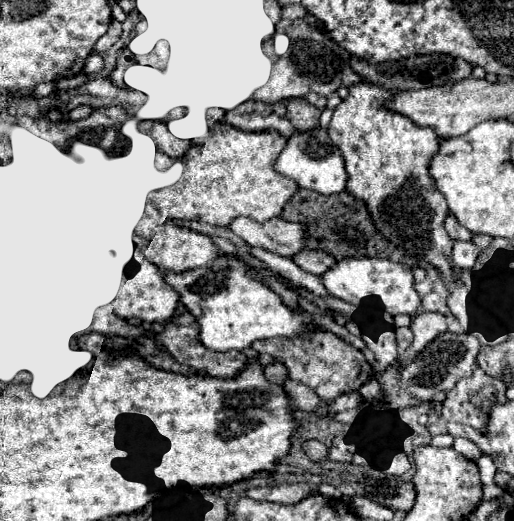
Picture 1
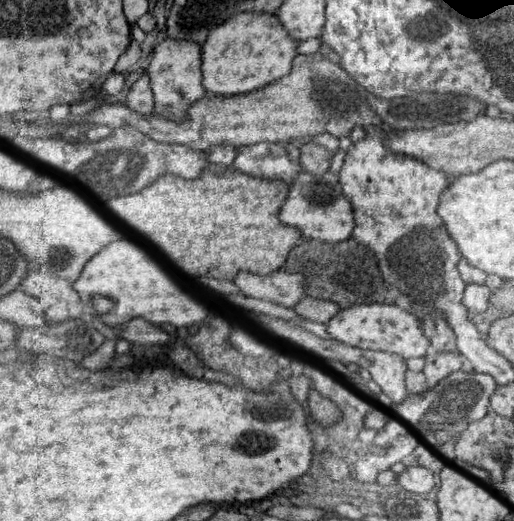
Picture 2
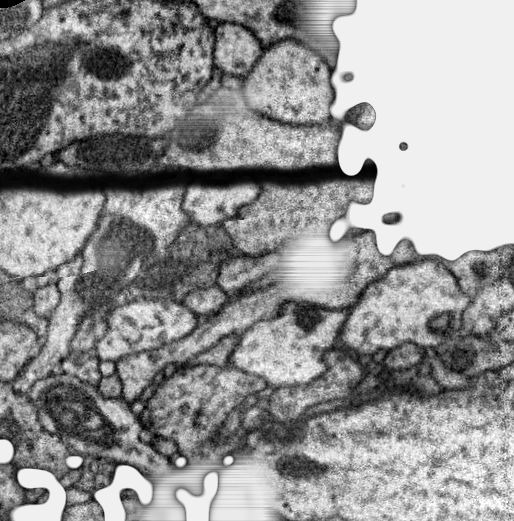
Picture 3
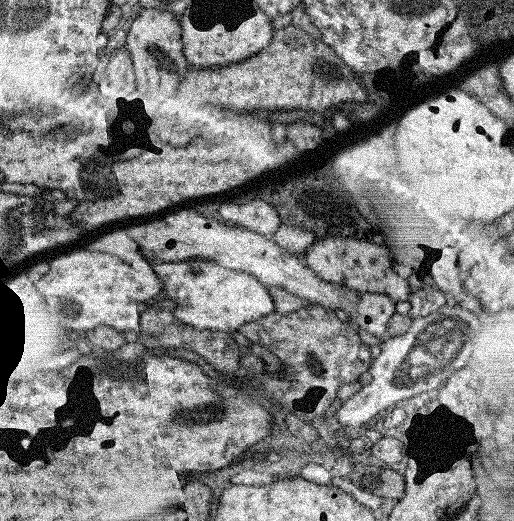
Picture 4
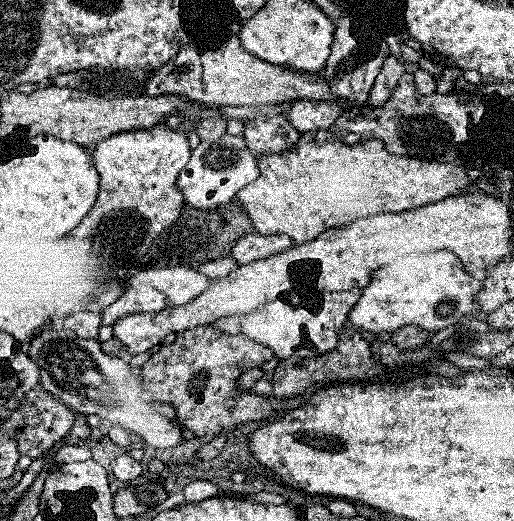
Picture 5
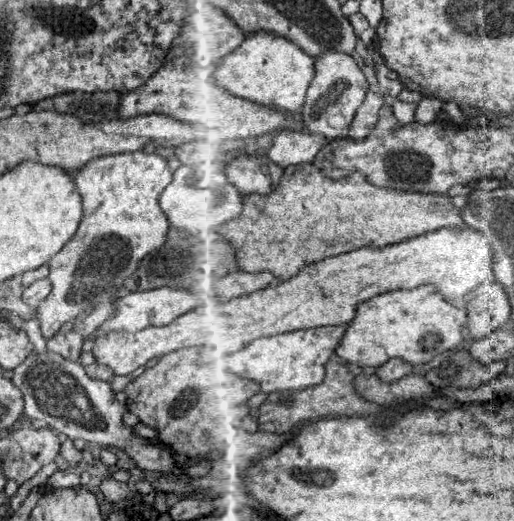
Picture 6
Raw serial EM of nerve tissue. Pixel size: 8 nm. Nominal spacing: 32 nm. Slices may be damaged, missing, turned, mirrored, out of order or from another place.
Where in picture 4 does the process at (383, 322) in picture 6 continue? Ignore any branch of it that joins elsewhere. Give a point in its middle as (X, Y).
(86, 289)

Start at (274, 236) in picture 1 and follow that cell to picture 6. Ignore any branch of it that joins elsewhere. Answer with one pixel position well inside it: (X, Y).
(232, 287)

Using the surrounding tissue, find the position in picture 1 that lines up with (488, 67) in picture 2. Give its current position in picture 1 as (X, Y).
(473, 29)

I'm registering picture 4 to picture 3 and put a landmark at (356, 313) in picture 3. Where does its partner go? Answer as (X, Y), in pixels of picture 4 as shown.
(147, 265)

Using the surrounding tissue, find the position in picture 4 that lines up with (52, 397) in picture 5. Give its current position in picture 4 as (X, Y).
(459, 374)

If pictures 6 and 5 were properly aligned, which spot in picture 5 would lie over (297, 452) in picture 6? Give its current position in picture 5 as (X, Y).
(310, 417)

